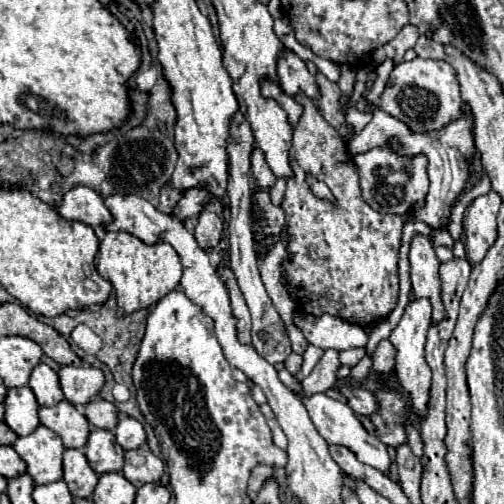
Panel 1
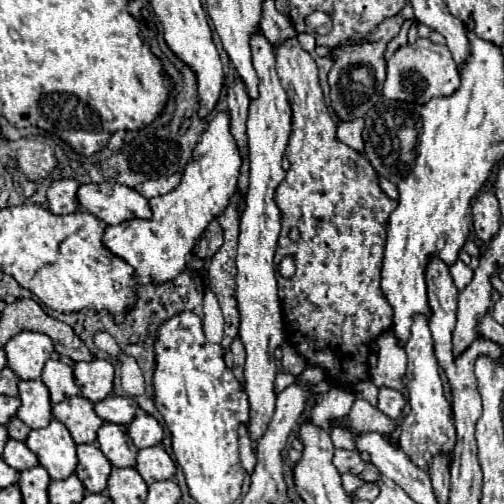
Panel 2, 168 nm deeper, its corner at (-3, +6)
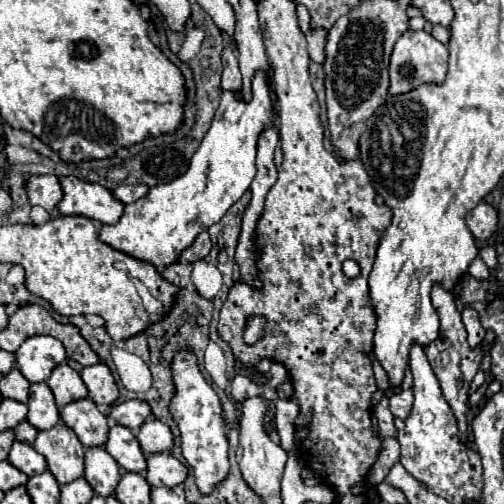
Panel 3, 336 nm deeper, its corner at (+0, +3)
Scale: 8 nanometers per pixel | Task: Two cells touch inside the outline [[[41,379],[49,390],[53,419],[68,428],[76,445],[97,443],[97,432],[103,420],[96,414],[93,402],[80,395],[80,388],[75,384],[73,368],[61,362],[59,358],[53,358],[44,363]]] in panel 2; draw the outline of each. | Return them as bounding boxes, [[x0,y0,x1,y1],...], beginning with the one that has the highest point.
[[41,357,80,405],[52,396,103,445]]

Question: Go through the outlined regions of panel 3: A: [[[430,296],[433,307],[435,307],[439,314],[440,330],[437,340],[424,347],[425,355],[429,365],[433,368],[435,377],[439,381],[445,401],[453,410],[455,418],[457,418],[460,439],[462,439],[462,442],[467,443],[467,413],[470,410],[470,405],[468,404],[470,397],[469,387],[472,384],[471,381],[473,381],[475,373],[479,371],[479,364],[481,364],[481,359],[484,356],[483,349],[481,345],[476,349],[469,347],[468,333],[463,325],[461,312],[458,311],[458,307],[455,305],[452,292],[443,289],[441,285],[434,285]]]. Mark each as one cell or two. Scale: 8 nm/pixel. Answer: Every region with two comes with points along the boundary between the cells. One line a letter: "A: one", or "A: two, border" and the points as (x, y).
A: one

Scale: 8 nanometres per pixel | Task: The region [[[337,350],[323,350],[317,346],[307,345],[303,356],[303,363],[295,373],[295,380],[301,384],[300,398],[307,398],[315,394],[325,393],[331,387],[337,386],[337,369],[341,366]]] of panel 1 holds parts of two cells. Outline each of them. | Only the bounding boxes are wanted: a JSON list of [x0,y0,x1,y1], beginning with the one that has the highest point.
[[295,345,324,383],[300,350,341,398]]

